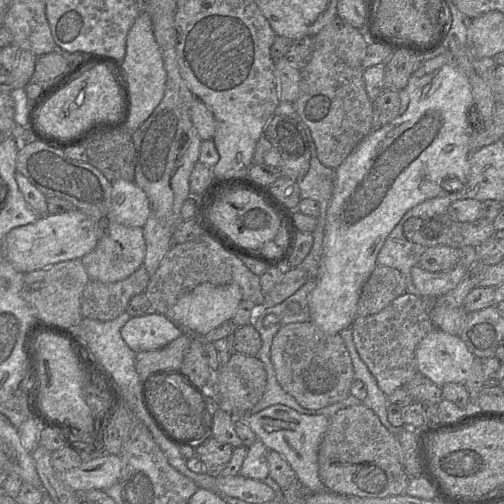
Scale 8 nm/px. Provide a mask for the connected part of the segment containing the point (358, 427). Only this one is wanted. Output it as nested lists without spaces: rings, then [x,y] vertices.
[[[364,403],[339,410],[330,418],[318,453],[319,476],[326,490],[345,496],[385,498],[404,494],[410,477],[402,463],[402,452],[395,435],[380,422]]]

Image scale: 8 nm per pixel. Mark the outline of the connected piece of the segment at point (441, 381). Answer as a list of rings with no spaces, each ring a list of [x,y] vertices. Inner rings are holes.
[[[434,329],[418,344],[415,357],[417,371],[438,387],[448,383],[465,384],[475,359],[458,335],[451,335],[439,329]]]

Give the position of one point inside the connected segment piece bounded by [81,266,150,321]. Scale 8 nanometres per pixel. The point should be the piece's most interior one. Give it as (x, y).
(103, 301)

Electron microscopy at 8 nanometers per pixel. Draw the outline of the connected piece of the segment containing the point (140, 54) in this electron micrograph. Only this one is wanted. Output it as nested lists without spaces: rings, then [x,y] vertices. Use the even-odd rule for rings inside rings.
[[[140,12],[126,39],[126,53],[123,58],[131,99],[131,110],[126,130],[135,132],[153,113],[161,102],[166,85],[166,71],[160,47],[153,33],[151,17],[147,12]]]

